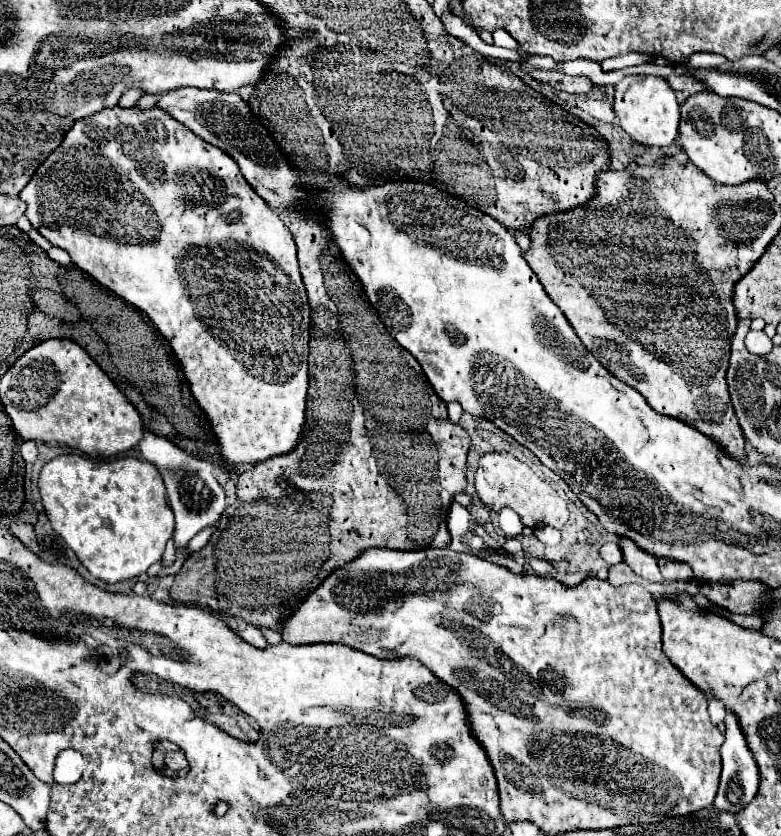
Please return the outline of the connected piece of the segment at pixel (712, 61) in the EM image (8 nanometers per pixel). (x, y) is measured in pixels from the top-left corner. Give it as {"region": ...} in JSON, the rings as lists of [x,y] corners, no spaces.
{"region":[[[695,52],[687,60],[687,64],[701,64],[705,68],[715,68],[721,62],[725,62],[725,56],[719,56],[719,54],[713,54],[713,52]]]}

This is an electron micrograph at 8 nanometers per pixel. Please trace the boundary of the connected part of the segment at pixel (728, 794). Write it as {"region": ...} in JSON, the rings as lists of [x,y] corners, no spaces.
{"region":[[[727,714],[725,718],[725,726],[727,726],[727,734],[725,734],[725,742],[721,746],[721,782],[719,782],[719,792],[715,796],[713,806],[721,812],[731,812],[737,814],[739,810],[743,810],[753,796],[757,794],[757,764],[753,764],[753,756],[749,752],[749,748],[745,748],[745,736],[741,736],[741,728],[737,728],[737,720],[733,720],[733,716]]]}

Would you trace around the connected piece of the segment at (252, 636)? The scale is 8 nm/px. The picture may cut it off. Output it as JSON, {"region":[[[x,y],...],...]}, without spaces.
{"region":[[[245,626],[243,630],[239,630],[237,632],[245,642],[249,642],[249,644],[253,644],[253,646],[259,646],[259,648],[263,648],[263,646],[267,646],[267,642],[265,642],[265,638],[263,638],[263,634],[259,632],[259,628],[255,628],[255,626]]]}

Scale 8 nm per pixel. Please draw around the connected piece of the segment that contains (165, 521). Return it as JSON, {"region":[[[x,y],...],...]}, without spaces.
{"region":[[[79,454],[57,456],[41,468],[39,492],[51,528],[69,544],[91,576],[109,584],[123,582],[147,572],[151,564],[161,560],[165,544],[173,536],[173,512],[169,508],[161,476],[153,464],[145,460],[141,462],[139,458],[95,462]]]}

